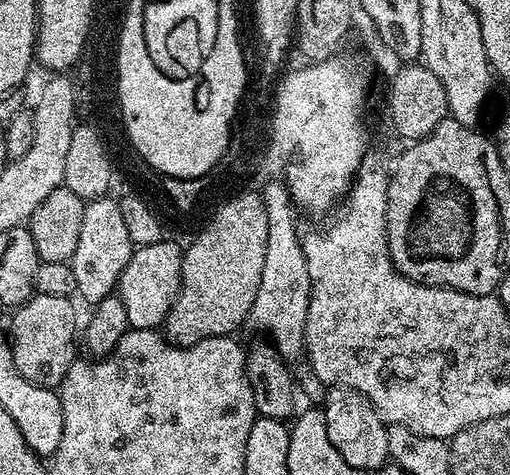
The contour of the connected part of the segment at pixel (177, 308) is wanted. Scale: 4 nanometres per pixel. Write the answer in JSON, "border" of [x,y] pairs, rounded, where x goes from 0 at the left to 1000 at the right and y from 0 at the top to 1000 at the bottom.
{"border":[[[506,406],[437,438],[406,488],[386,497],[384,516],[361,533],[353,611],[318,686],[337,724],[378,726],[396,714],[445,709],[484,678],[514,587],[525,480],[518,417]]]}

